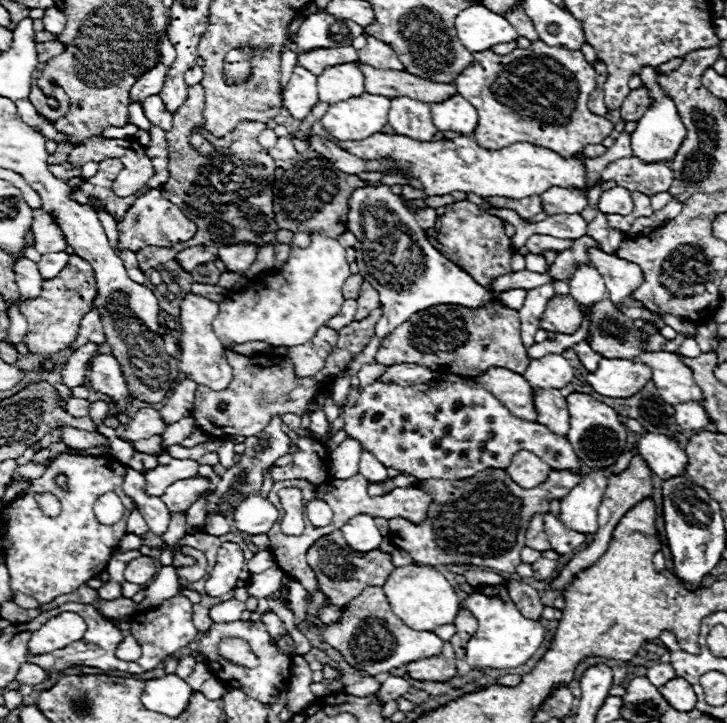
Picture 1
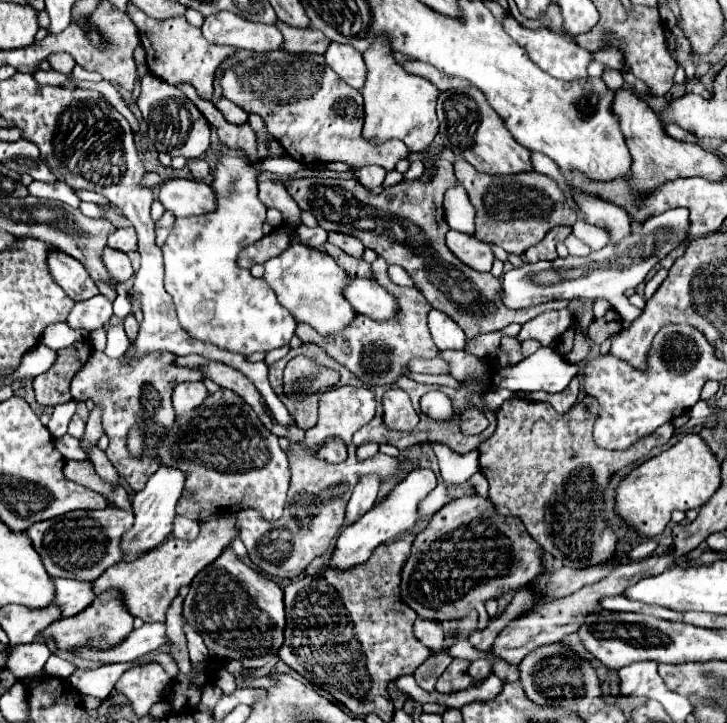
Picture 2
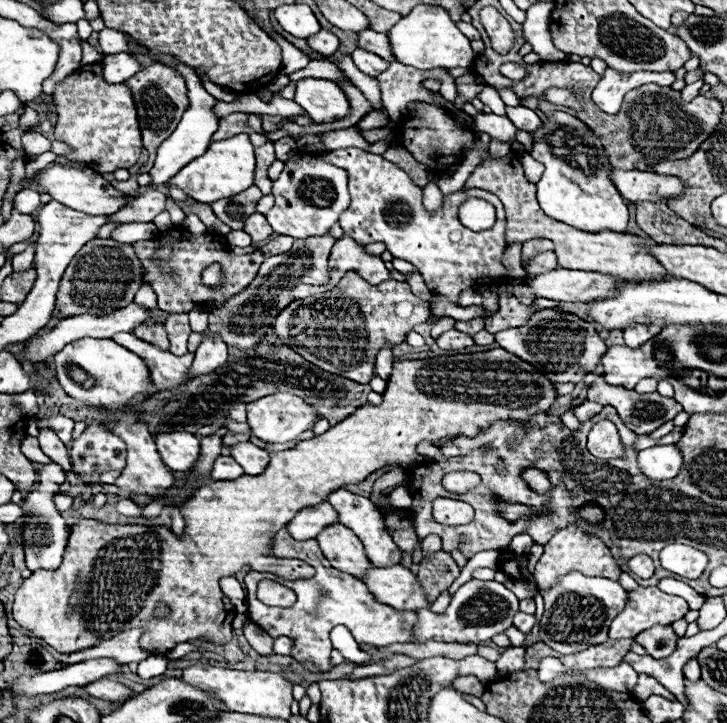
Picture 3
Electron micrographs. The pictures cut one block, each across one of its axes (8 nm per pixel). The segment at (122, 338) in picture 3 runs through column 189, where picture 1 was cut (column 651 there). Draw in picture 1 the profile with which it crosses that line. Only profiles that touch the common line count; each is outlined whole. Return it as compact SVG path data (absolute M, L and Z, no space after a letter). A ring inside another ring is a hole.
M644 352L640 354L638 358L634 356L632 360L640 360L642 364L650 364L652 366L652 384L656 384L660 396L668 402L668 404L680 404L680 402L686 402L686 400L704 400L702 396L702 390L696 386L694 378L692 378L692 370L686 368L682 364L682 360L670 352Z

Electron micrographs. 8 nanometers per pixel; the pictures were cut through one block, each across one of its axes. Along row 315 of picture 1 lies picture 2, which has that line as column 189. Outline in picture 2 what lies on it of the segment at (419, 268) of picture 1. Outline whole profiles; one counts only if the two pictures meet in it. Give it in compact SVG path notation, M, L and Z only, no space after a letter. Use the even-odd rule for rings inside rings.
M204 382L178 384L174 388L174 394L172 394L176 416L182 416L184 412L190 412L190 410L198 408L206 398L208 398L208 390L206 390Z

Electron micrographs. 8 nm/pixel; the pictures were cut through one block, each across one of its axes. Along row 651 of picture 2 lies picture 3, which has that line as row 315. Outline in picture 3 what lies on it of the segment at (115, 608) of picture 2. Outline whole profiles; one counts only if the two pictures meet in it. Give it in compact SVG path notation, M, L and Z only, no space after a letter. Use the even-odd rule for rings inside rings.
M96 238L90 240L66 268L54 310L64 318L76 314L110 314L118 308L124 308L126 304L132 304L140 284L142 266L134 246L116 242L112 238Z

